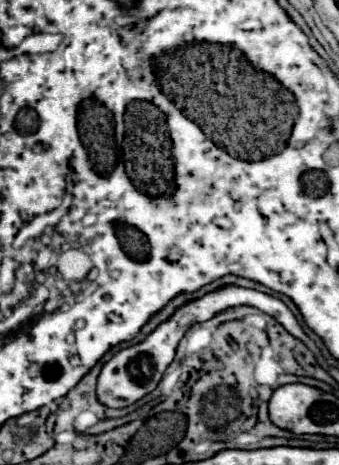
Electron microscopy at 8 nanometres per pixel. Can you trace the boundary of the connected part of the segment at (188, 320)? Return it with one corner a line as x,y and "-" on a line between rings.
222,285
210,293
206,293
204,297
200,299
194,299
194,301
188,301
184,303
182,307
178,307
170,319
166,319
164,323
160,323
142,343
134,345
134,347
126,347
126,349
120,349
108,363
104,363
102,371
100,371
100,377
98,377
98,389
96,389
96,395
100,399
100,403
104,403
106,407
126,407
126,405
132,405
136,403
140,397
148,395
150,391
156,389
164,369
172,363
174,359
174,353
176,353
176,347
182,339
182,335
194,325
194,323
202,323
202,321
208,321
210,317
214,317
216,313
228,309
228,307
236,307
236,305
252,305
268,315
272,315
290,335
294,335
296,339
300,339
312,353
314,353
314,343
312,339
302,331
298,319
294,317
294,313
286,307
286,303
278,297
272,297
268,293
262,293
262,291
256,291
256,289
244,289
244,287
238,287
238,285

